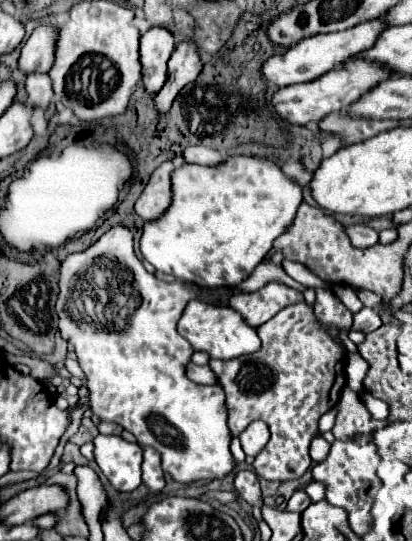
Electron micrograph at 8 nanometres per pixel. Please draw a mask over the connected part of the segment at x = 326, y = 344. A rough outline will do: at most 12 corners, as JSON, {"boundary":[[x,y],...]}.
{"boundary":[[297,302],[257,328],[261,350],[209,364],[229,428],[269,442],[285,482],[311,466],[317,422],[345,386],[345,348]]}

